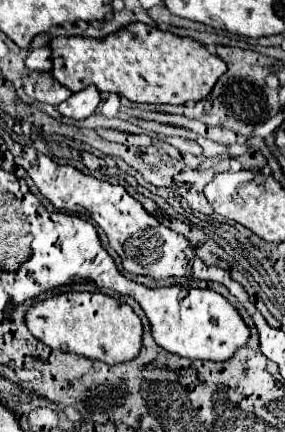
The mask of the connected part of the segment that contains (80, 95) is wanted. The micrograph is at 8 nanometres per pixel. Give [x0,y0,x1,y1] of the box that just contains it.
[57,86,101,120]

